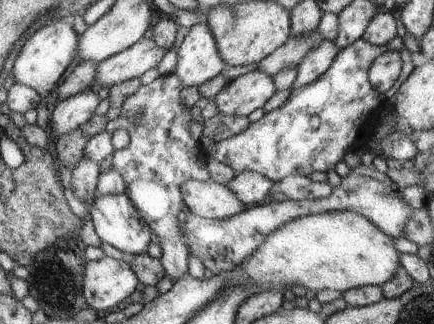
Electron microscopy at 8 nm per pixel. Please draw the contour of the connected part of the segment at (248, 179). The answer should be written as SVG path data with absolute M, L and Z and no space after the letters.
M253 171L236 173L227 186L245 207L265 203L265 198L274 191L274 182L270 178Z

